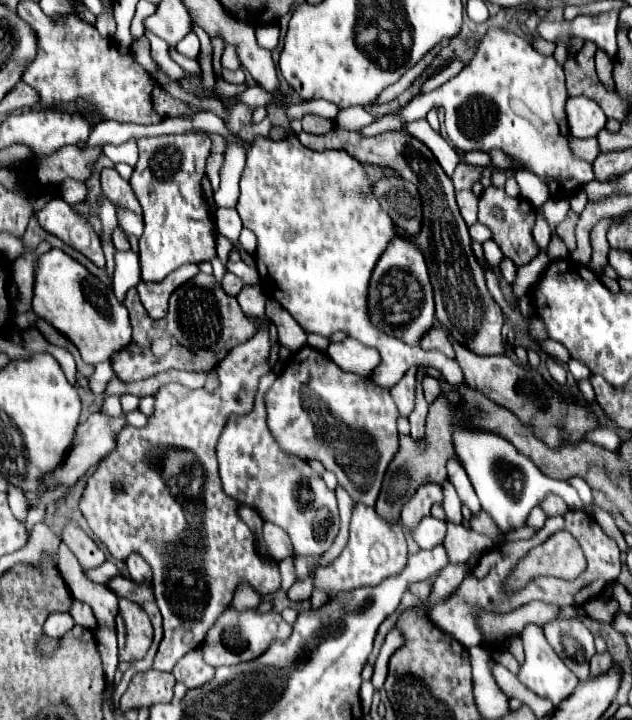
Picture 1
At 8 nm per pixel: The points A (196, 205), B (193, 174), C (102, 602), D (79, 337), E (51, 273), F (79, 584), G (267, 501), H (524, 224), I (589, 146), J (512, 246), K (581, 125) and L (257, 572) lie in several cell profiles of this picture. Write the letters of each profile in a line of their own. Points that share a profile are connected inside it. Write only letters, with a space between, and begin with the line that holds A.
A B
C F
D E
G
H J
I
K
L

